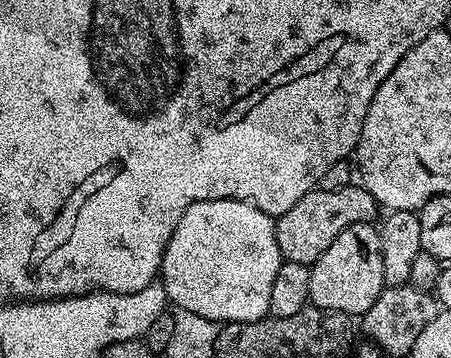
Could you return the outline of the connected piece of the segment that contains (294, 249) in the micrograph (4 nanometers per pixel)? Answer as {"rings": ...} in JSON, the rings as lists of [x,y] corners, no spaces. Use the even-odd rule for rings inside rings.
{"rings":[[[353,183],[338,191],[326,191],[319,187],[311,189],[302,195],[302,199],[298,199],[298,203],[287,206],[284,214],[275,218],[280,256],[283,260],[311,267],[322,251],[326,251],[326,247],[330,247],[330,243],[334,243],[334,239],[346,231],[346,227],[375,222],[376,212],[378,206],[370,191],[359,184]]]}

